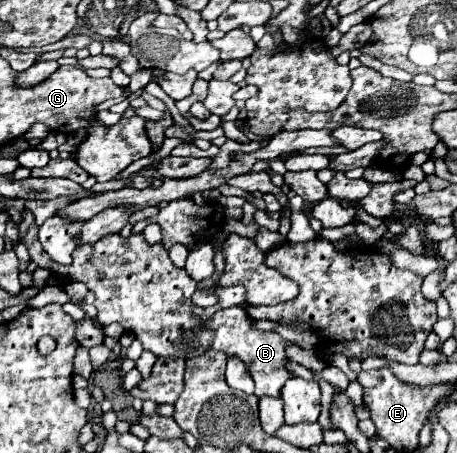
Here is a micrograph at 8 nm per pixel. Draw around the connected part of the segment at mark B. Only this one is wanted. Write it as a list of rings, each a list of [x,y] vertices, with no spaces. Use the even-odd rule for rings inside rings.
[[[232,306],[224,312],[216,312],[212,318],[204,322],[204,328],[214,332],[214,340],[210,344],[212,350],[224,352],[228,358],[236,356],[240,358],[246,368],[250,370],[250,376],[256,384],[256,396],[280,396],[280,390],[288,378],[294,378],[292,372],[286,370],[286,340],[276,332],[262,332],[254,328],[252,320],[246,318],[244,310],[240,306]]]

